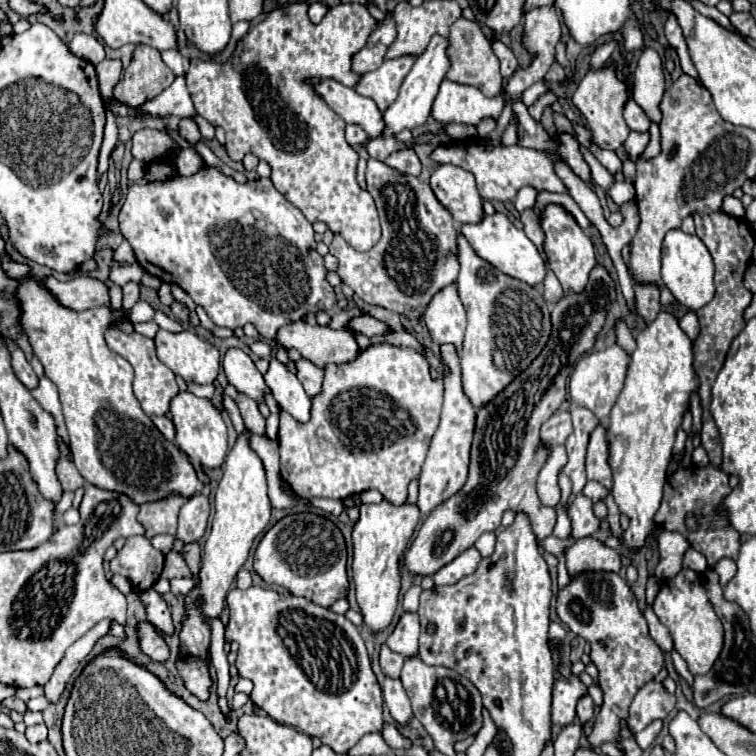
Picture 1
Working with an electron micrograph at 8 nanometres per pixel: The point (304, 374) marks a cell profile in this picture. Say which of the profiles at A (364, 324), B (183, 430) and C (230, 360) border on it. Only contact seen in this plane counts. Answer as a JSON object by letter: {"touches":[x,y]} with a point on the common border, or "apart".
{"A":"apart","B":"apart","C":"apart"}

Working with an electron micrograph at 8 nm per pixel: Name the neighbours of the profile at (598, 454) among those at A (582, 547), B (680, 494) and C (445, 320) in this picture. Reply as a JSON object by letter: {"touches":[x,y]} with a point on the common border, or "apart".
{"A":"apart","B":"apart","C":"apart"}

